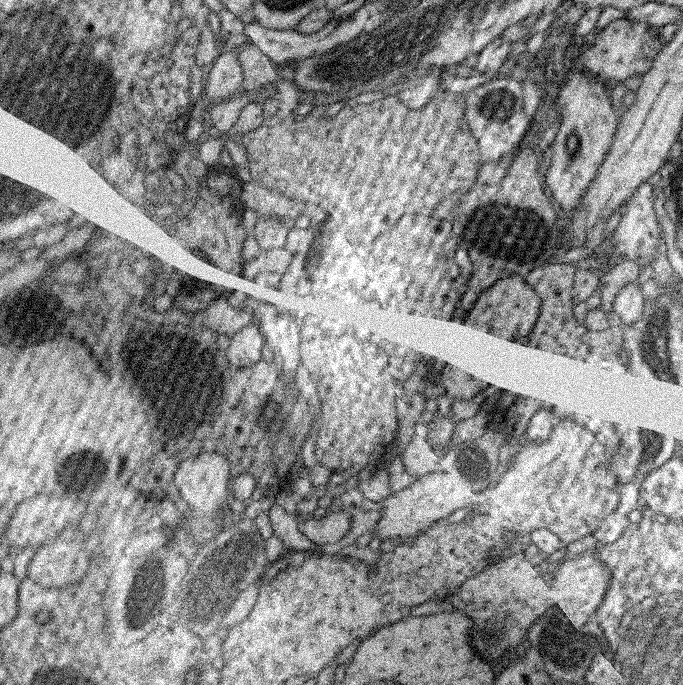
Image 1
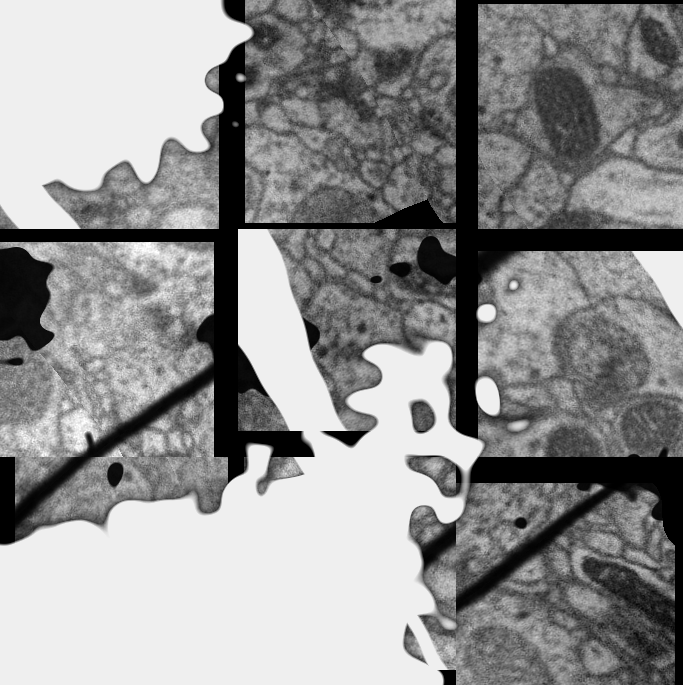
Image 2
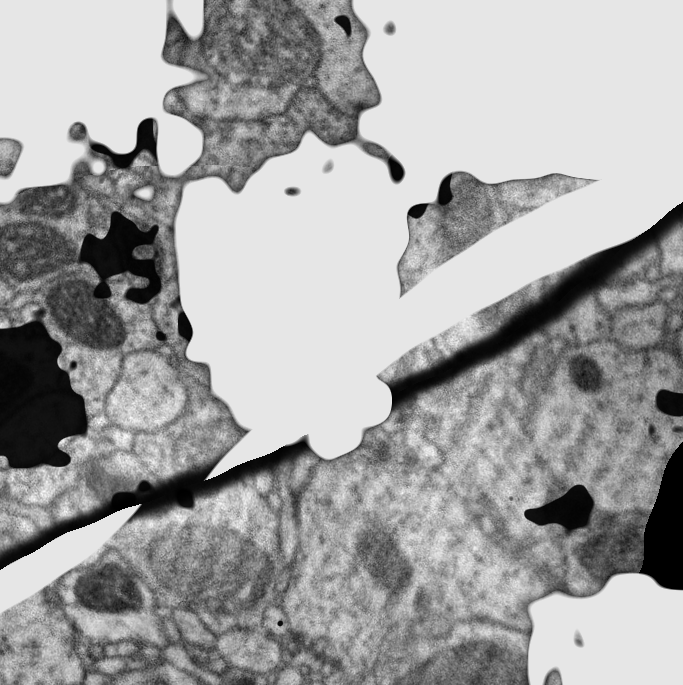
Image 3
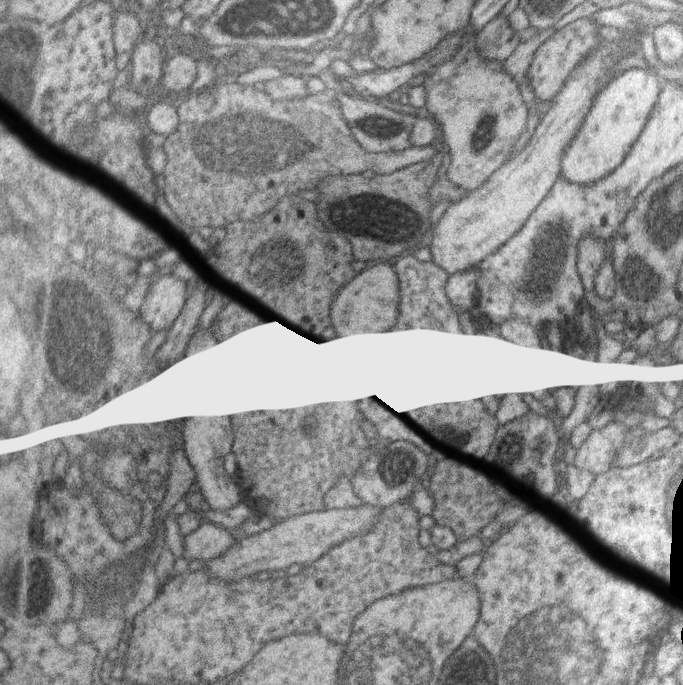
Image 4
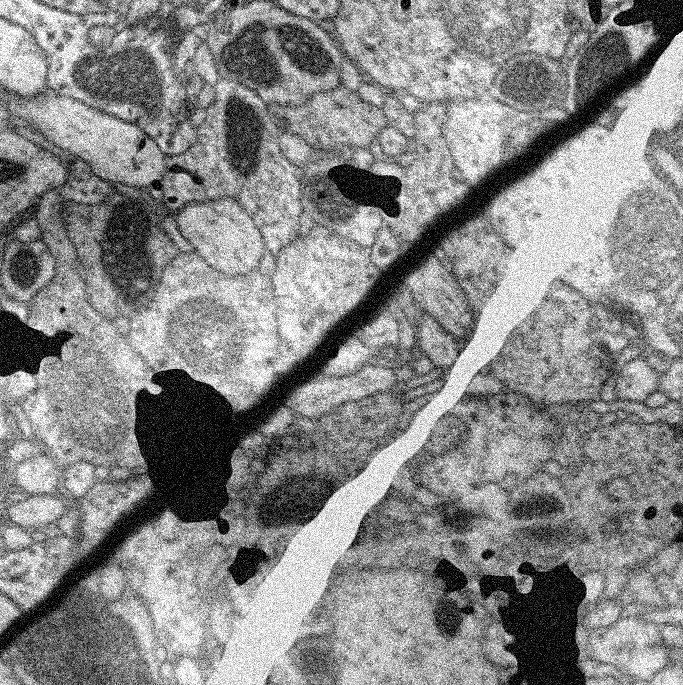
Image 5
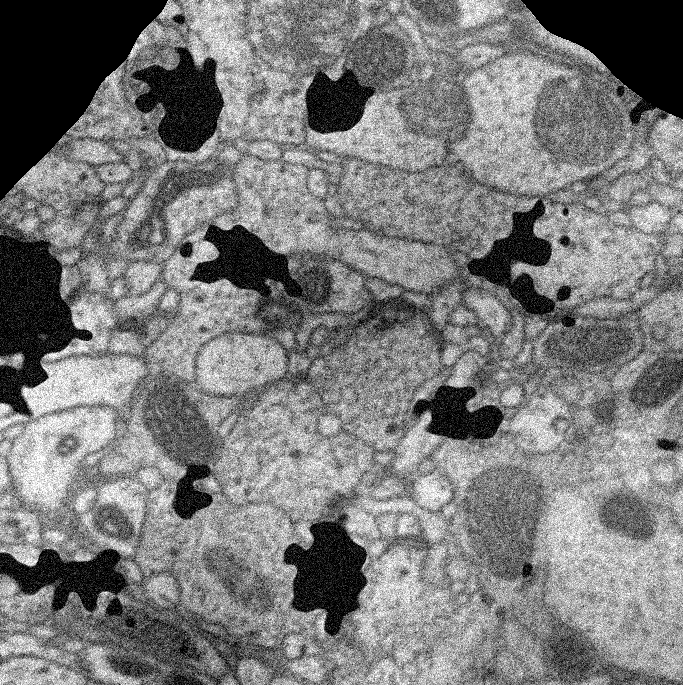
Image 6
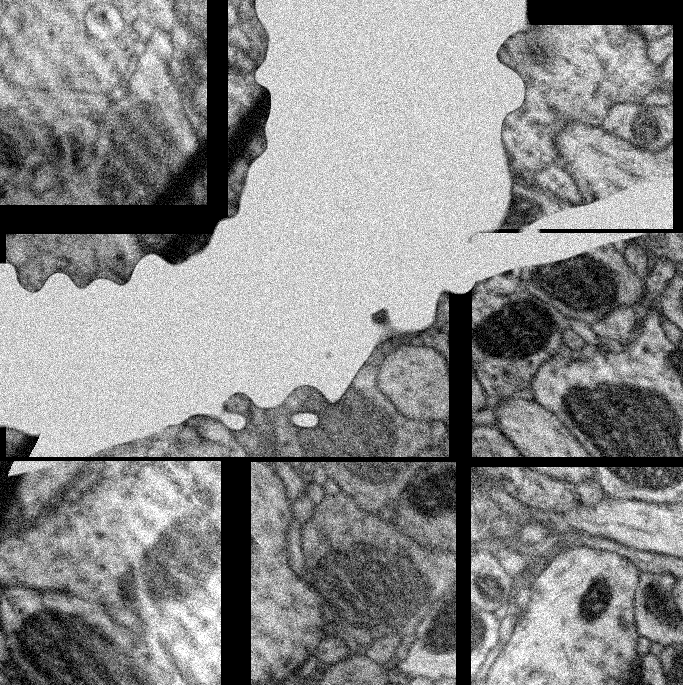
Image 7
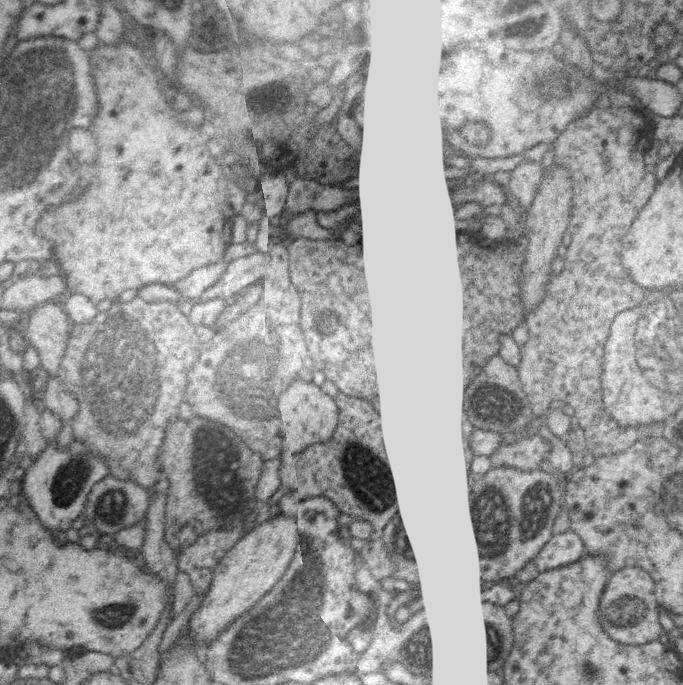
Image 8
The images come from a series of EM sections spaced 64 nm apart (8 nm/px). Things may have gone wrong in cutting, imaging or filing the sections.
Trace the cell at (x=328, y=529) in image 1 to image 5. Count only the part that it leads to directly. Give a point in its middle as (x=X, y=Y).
(x=444, y=350)

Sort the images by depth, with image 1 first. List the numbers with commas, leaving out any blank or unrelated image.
1, 6, 2, 4, 5, 8, 3, 7

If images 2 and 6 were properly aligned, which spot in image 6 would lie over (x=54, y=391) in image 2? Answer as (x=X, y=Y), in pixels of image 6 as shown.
(x=470, y=522)

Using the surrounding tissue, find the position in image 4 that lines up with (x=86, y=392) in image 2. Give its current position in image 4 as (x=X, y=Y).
(x=95, y=271)

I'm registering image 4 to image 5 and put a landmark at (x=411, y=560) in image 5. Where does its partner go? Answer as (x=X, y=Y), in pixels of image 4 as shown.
(x=17, y=412)

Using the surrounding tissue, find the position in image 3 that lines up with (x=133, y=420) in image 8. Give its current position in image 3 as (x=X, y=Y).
(x=162, y=546)

